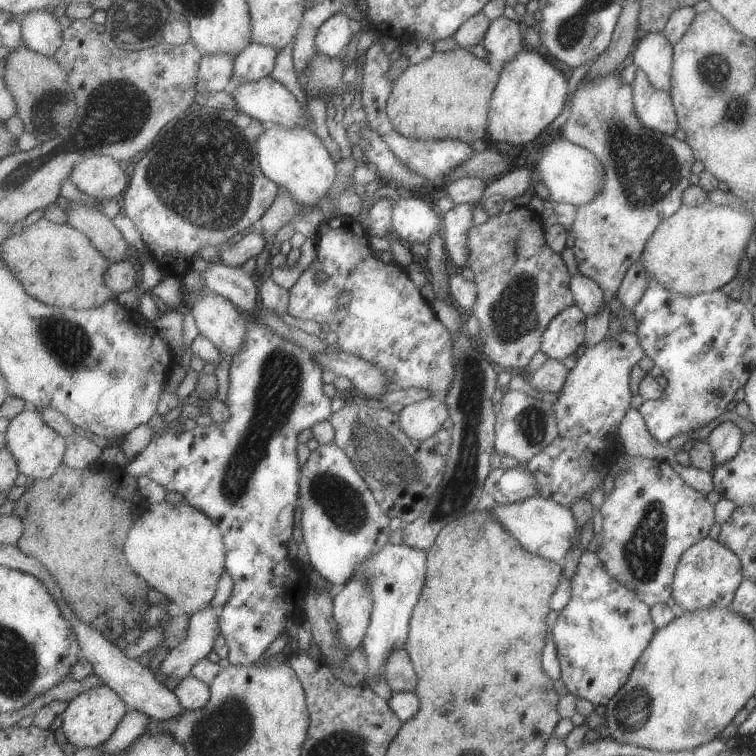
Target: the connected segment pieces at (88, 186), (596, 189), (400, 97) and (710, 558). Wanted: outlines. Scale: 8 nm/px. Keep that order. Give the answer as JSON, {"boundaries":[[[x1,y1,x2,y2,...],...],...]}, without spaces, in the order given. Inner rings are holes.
{"boundaries":[[[108,155,92,156,80,162,71,180,78,189,100,202,123,198,131,185,124,166]],[[564,137,554,138,542,145,542,156,536,162,540,181,548,188,551,201,584,206,600,194,604,186,603,166,598,157,587,148,578,146]],[[466,47,448,52,436,52,430,60,410,65,393,83,388,112,392,126,406,138,416,140,459,140,471,145,476,140,487,139,490,99,499,79,499,70,488,61,472,54]],[[708,536,693,544,681,554,673,578,674,600,684,611,703,608,730,608,738,586,744,578,741,560,720,541]]]}

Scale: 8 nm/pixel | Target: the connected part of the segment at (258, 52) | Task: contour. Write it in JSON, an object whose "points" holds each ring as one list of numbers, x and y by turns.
{"points":[[254,41,240,56,237,56,236,70,232,85,240,86,247,82,258,82,273,76,278,66,281,50,274,46,263,45]]}

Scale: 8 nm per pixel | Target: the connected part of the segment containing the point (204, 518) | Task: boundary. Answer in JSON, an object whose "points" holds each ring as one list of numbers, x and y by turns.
{"points":[[186,500,180,504,164,501,150,505,143,518,144,520,136,522,128,538,128,560,132,566,136,566,136,572,146,578,152,587,171,599,176,610,193,616,212,606,219,593,220,582,228,571,228,548,224,531,208,514,204,514,200,508,192,506,192,503]]}

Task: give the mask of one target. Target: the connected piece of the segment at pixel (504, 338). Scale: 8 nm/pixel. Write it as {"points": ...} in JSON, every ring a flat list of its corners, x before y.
{"points":[[522,205,507,214,490,216,486,223,473,226,470,234,464,239,469,248,465,266,474,272,478,292,478,298,470,311,480,322,478,346,490,362,503,369,524,368,527,371,528,363,540,350,541,338,548,323,565,308,576,305,574,294,570,290,571,275,566,269,566,263,561,254,554,252,546,244,544,234,540,215,529,206]]}

